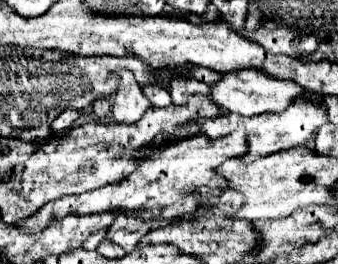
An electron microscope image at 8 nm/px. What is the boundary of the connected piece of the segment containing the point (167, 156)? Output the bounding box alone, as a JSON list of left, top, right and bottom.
[17,128,249,232]

